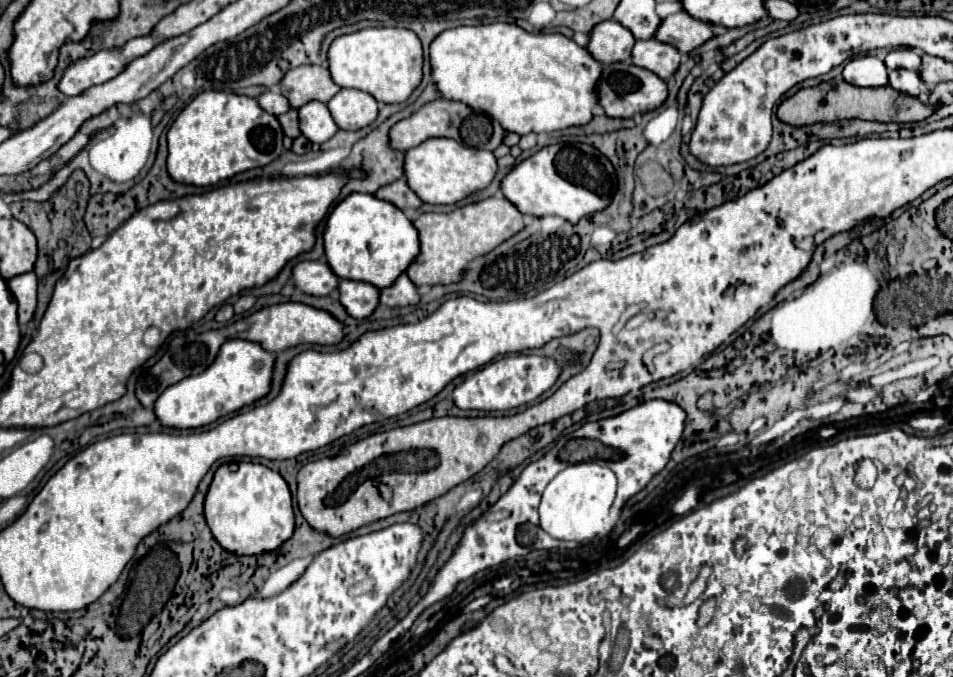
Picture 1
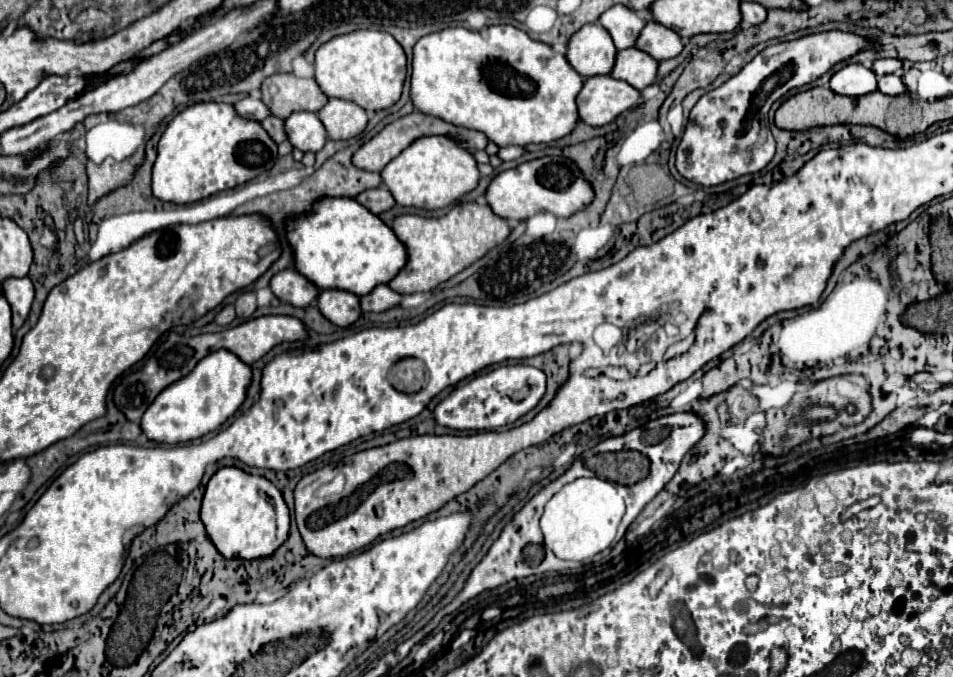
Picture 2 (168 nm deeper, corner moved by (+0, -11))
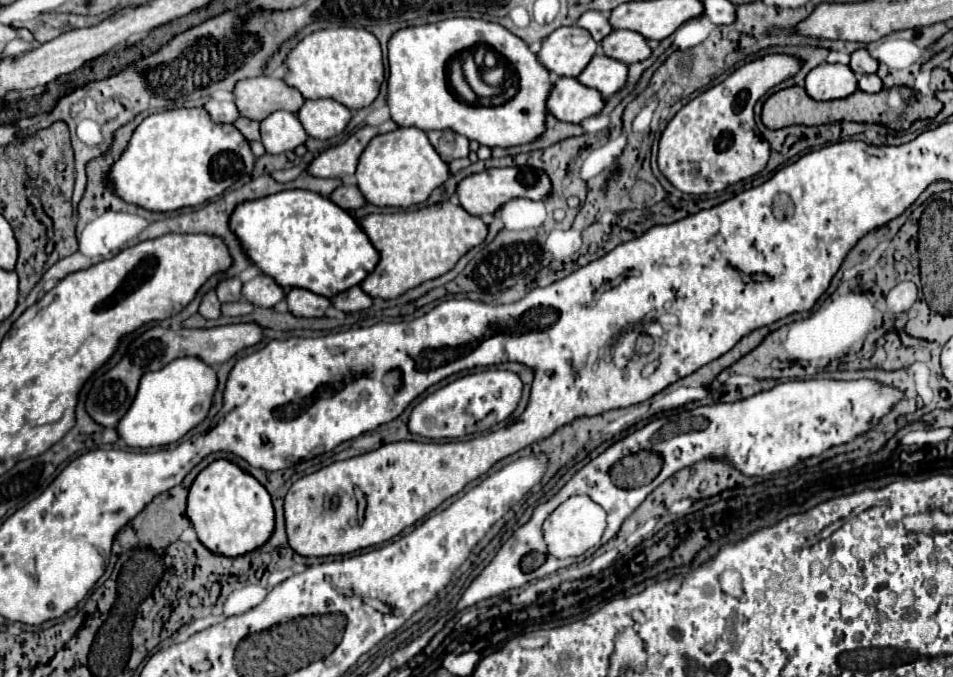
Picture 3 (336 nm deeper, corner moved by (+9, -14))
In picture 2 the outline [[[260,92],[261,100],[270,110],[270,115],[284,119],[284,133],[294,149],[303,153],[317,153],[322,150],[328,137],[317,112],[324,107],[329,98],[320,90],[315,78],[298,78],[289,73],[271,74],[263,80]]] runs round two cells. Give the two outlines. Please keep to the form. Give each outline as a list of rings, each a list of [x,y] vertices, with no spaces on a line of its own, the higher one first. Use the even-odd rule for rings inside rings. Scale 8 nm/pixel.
[[[289,73],[271,74],[263,80],[260,92],[270,115],[281,119],[292,112],[317,113],[329,100],[315,78],[298,78]]]
[[[308,111],[292,112],[285,118],[284,133],[293,148],[303,153],[317,153],[322,150],[328,139],[326,128],[317,113]]]

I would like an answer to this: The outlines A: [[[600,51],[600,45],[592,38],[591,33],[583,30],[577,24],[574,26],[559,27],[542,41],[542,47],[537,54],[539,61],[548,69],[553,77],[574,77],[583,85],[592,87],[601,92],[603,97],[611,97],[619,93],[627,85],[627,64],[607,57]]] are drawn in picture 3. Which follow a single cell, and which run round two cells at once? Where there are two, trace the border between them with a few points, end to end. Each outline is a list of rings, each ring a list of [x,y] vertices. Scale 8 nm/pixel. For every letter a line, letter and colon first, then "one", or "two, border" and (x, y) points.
A: two, border (599, 52), (590, 59), (576, 78)

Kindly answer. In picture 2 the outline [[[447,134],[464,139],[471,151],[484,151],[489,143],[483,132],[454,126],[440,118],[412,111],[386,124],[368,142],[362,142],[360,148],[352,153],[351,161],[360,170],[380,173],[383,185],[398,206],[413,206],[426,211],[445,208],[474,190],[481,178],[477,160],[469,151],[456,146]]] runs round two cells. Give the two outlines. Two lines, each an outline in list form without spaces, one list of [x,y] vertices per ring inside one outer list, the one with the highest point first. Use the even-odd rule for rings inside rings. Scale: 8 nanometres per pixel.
[[[412,111],[412,113],[401,116],[389,124],[386,124],[386,126],[384,126],[384,128],[382,128],[371,140],[368,140],[368,142],[362,142],[359,146],[360,148],[352,153],[351,161],[352,164],[354,164],[356,168],[360,168],[360,170],[379,173],[392,158],[396,158],[396,156],[398,156],[404,148],[410,146],[414,140],[420,139],[422,136],[447,136],[447,134],[451,134],[458,139],[464,139],[471,151],[484,151],[489,143],[483,132],[454,126],[454,124],[448,124],[448,122],[444,122],[444,120],[440,118],[434,118],[433,116],[422,114],[421,112]]]
[[[422,136],[404,148],[396,158],[392,158],[381,170],[382,183],[401,207],[414,207],[433,211],[451,206],[464,194],[477,187],[481,174],[477,160],[471,153],[459,148],[447,136]]]

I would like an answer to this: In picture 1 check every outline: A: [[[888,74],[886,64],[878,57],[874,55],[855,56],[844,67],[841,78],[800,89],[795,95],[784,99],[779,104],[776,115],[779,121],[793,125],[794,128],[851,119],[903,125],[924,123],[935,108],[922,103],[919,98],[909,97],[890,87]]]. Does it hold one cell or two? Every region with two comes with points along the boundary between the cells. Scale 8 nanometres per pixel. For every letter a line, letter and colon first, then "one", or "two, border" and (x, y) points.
A: two, border (842, 76), (850, 84), (856, 86), (875, 87), (888, 84)

